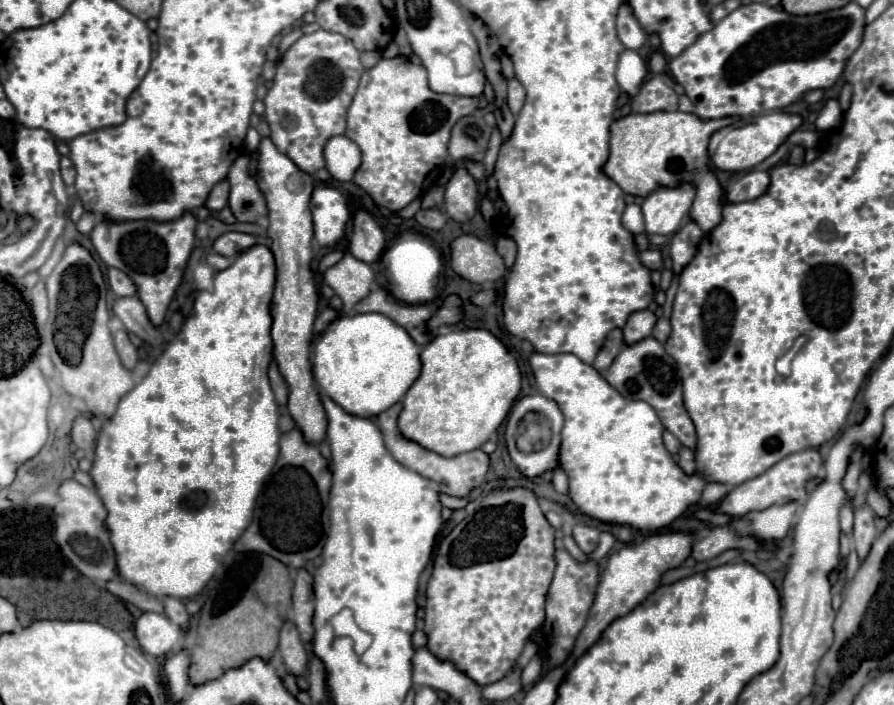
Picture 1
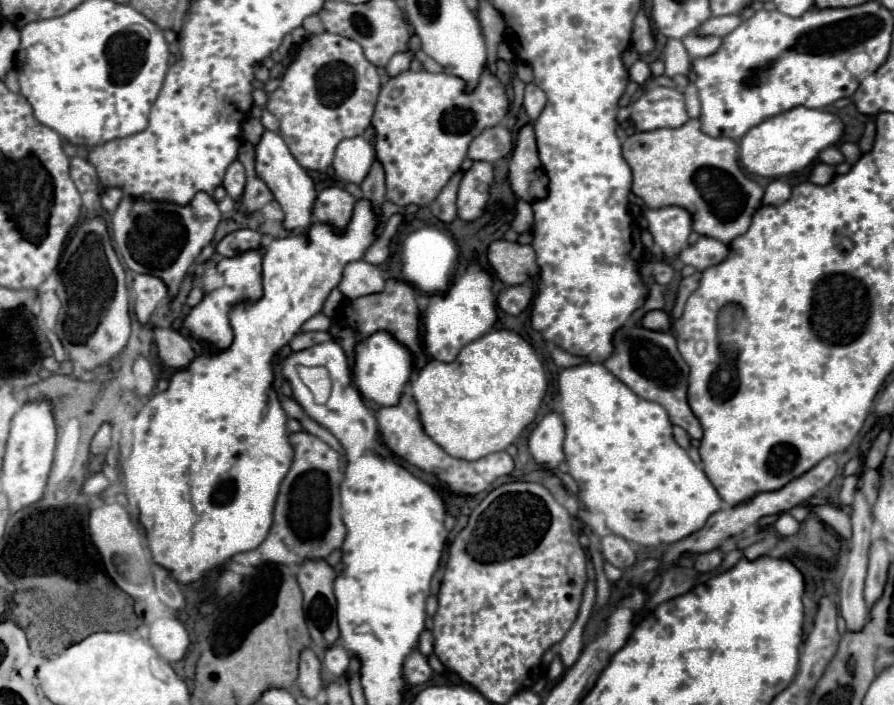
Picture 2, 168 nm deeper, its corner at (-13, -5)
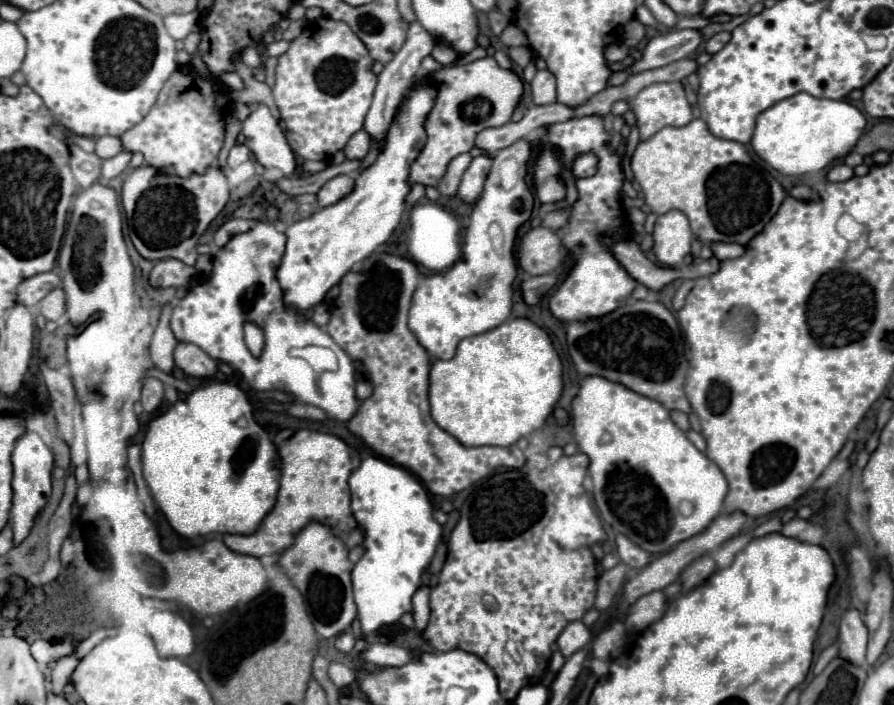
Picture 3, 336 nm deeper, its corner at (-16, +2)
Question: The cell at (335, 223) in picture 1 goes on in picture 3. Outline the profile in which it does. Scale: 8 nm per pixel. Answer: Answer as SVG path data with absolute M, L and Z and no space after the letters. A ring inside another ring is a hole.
M338 175L330 179L320 191L318 191L318 203L320 207L328 207L336 201L340 201L344 195L348 195L354 189L354 177L352 175Z

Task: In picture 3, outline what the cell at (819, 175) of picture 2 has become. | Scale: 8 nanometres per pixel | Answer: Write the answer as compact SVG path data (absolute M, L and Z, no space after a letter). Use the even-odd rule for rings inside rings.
M840 163L840 165L834 165L830 171L828 171L828 179L830 181L848 181L854 177L854 169Z

